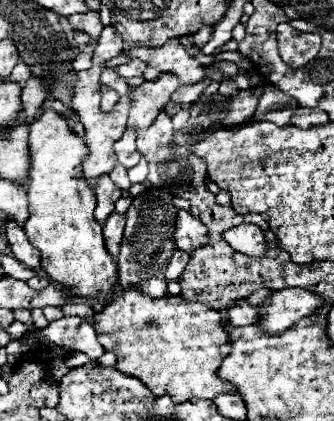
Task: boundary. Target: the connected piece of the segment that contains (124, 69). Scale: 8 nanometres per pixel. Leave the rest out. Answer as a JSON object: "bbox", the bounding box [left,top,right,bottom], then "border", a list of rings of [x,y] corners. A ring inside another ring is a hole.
{"bbox":[116,59,146,79],"border":[[[130,59],[128,63],[124,63],[124,65],[116,67],[118,75],[120,75],[120,77],[124,77],[124,79],[130,79],[130,77],[142,77],[144,69],[146,69],[146,63],[144,63],[144,61],[140,61],[140,59]]]}

